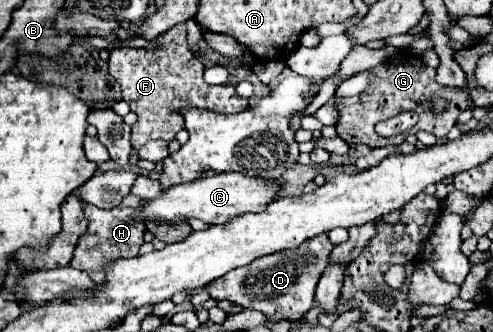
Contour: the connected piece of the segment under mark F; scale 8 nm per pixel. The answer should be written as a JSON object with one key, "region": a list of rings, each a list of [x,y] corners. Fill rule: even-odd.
{"region":[[[176,24],[168,32],[160,34],[154,48],[118,48],[110,52],[110,74],[122,86],[122,96],[128,102],[130,110],[136,112],[138,122],[132,126],[132,148],[140,150],[148,140],[174,140],[174,134],[184,128],[182,118],[174,118],[174,110],[182,106],[198,106],[220,114],[234,114],[248,108],[248,100],[236,94],[236,80],[230,80],[226,86],[210,86],[204,82],[204,64],[190,52],[184,38],[184,24]]]}

